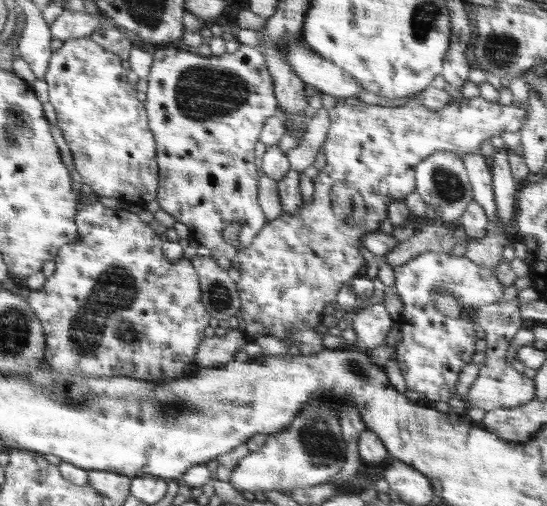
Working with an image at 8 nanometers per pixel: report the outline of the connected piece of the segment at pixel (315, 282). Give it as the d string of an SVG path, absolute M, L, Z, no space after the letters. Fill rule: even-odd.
M471 97L462 99L450 99L446 106L433 111L430 107L424 106L421 99L410 99L403 106L386 107L376 104L367 104L360 99L347 98L338 99L336 105L327 110L331 123L330 130L324 144L324 153L326 154L326 165L324 168L319 170L318 175L315 177L315 195L314 200L310 204L303 205L300 211L295 214L288 214L283 212L278 218L271 220L268 225L266 225L260 233L257 234L256 240L253 244L245 247L244 256L242 258L242 263L240 263L240 280L236 283L239 297L241 300L241 307L238 315L242 316L244 322L246 323L246 330L244 330L247 342L254 342L259 344L262 351L259 354L262 355L272 355L272 356L282 356L283 354L289 354L290 346L298 346L303 355L311 355L314 353L321 353L324 350L322 346L322 338L329 333L326 330L326 326L322 324L322 316L324 316L324 306L332 300L337 300L337 294L340 292L342 287L348 282L352 282L357 276L365 274L367 270L366 265L366 254L362 254L362 250L366 250L364 242L362 242L363 234L376 233L378 234L382 230L382 226L386 226L386 222L390 222L389 219L389 204L394 201L403 201L406 196L410 193L414 193L416 189L416 168L420 165L425 158L428 158L432 153L437 153L438 151L447 151L454 153L461 159L465 154L478 153L480 149L480 144L489 140L492 137L500 136L503 132L520 132L522 128L521 124L527 115L527 110L523 105L512 102L510 104L500 105L498 102L492 102L486 100L482 97ZM338 182L344 182L354 186L362 195L365 202L366 216L364 221L358 226L350 225L350 222L338 218L338 210L334 210L334 186L338 186Z

